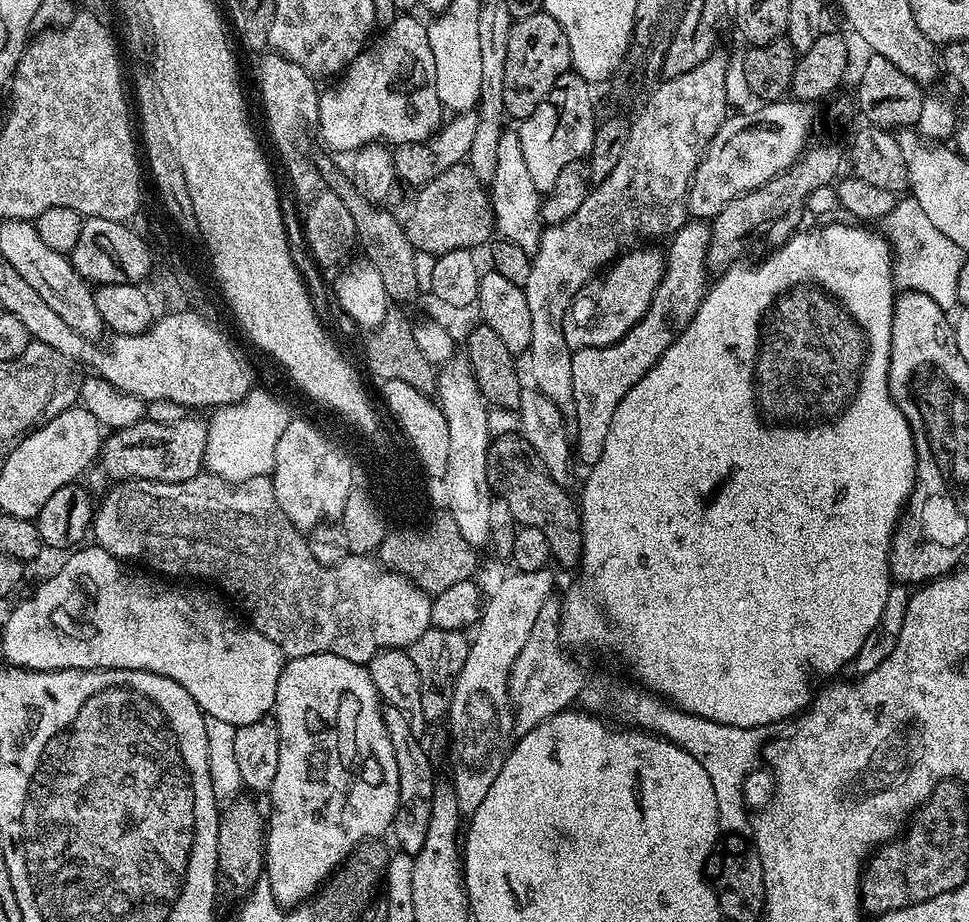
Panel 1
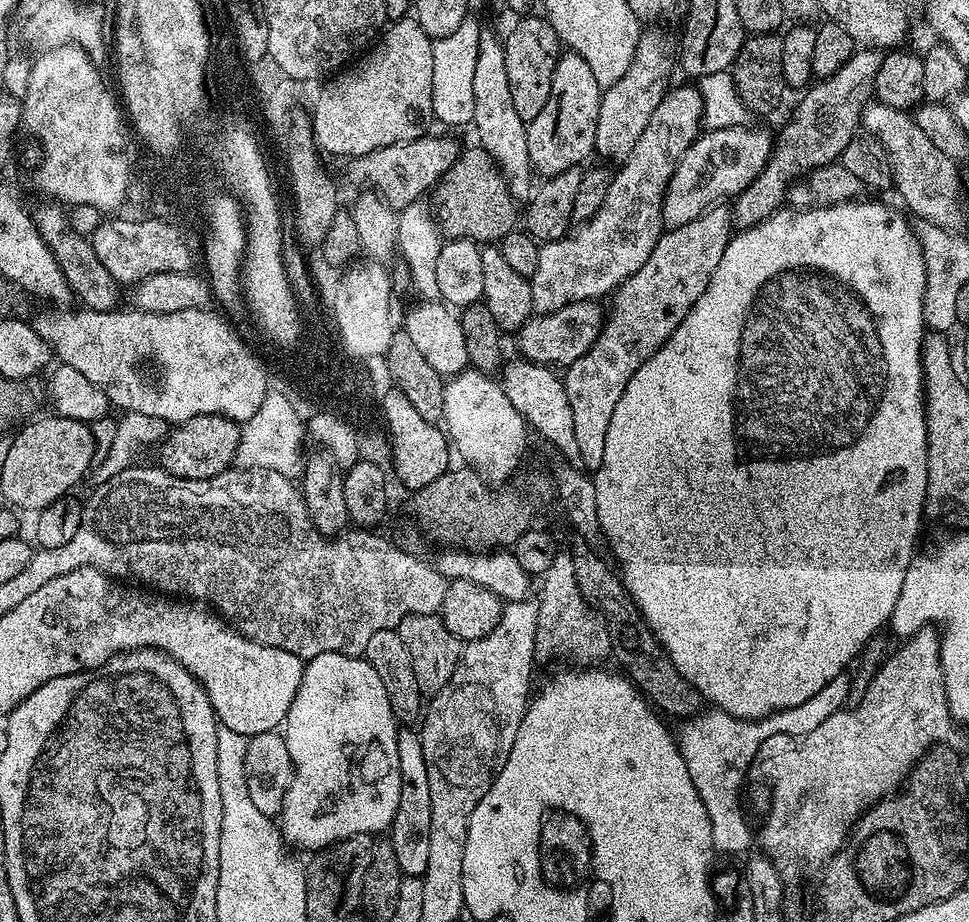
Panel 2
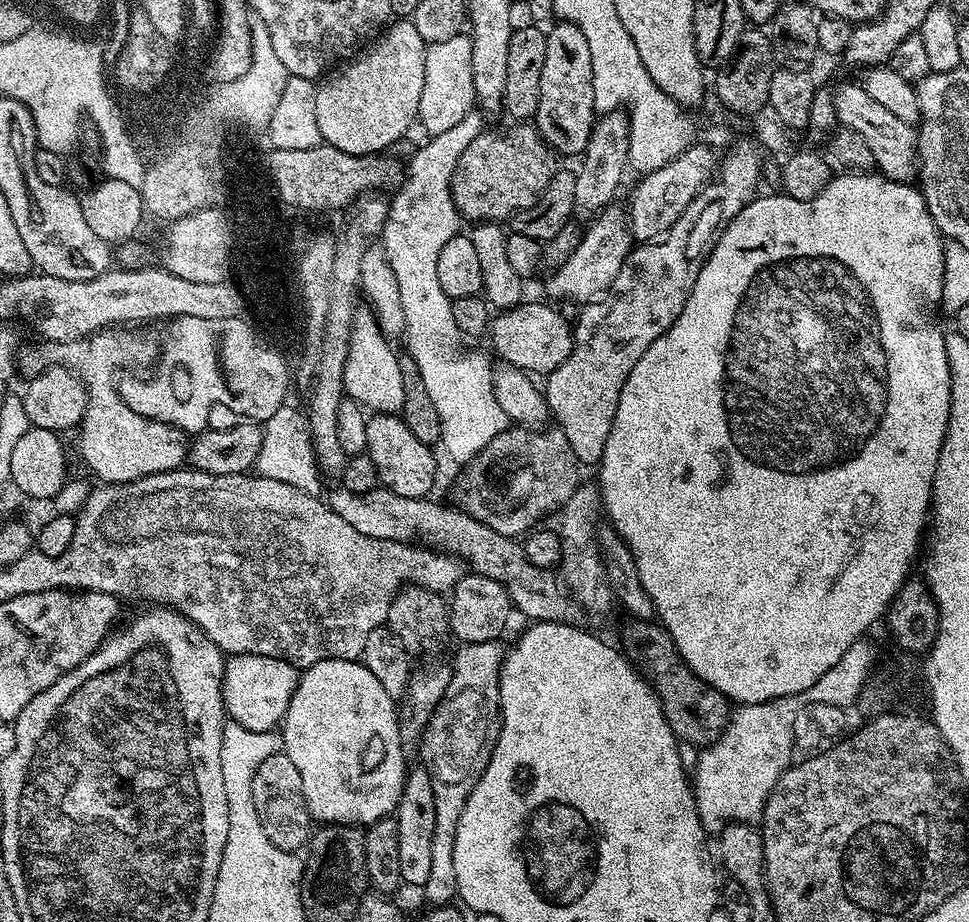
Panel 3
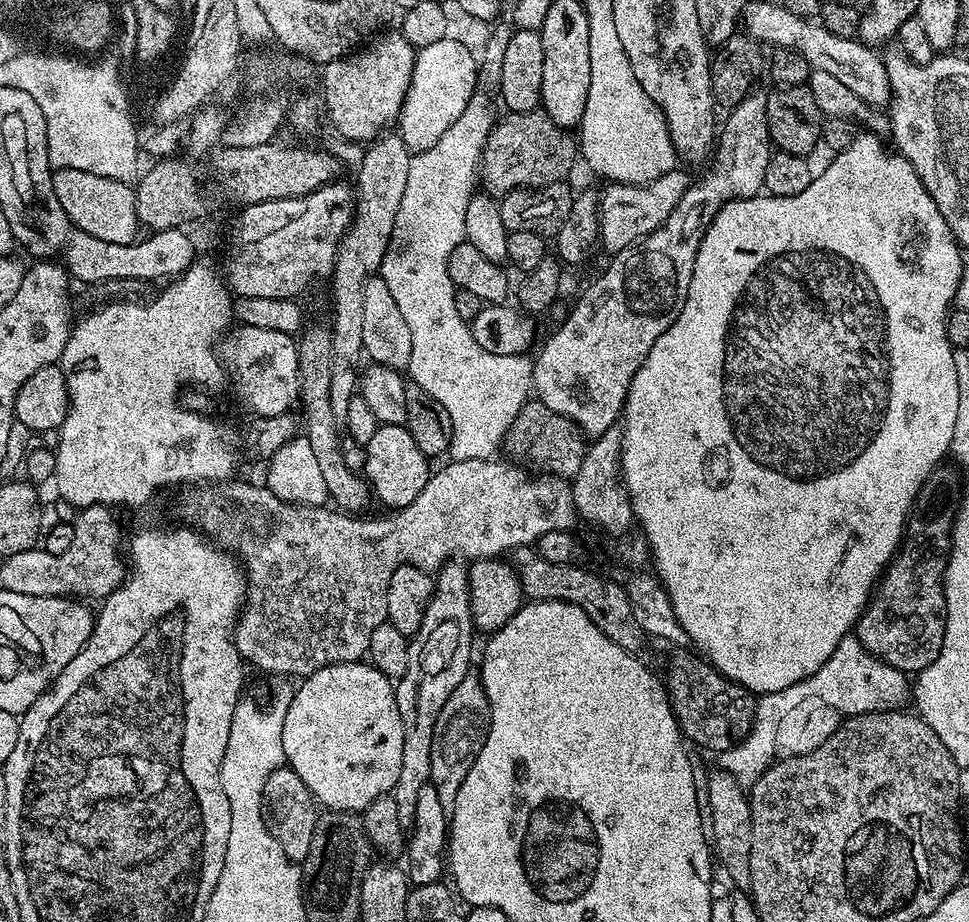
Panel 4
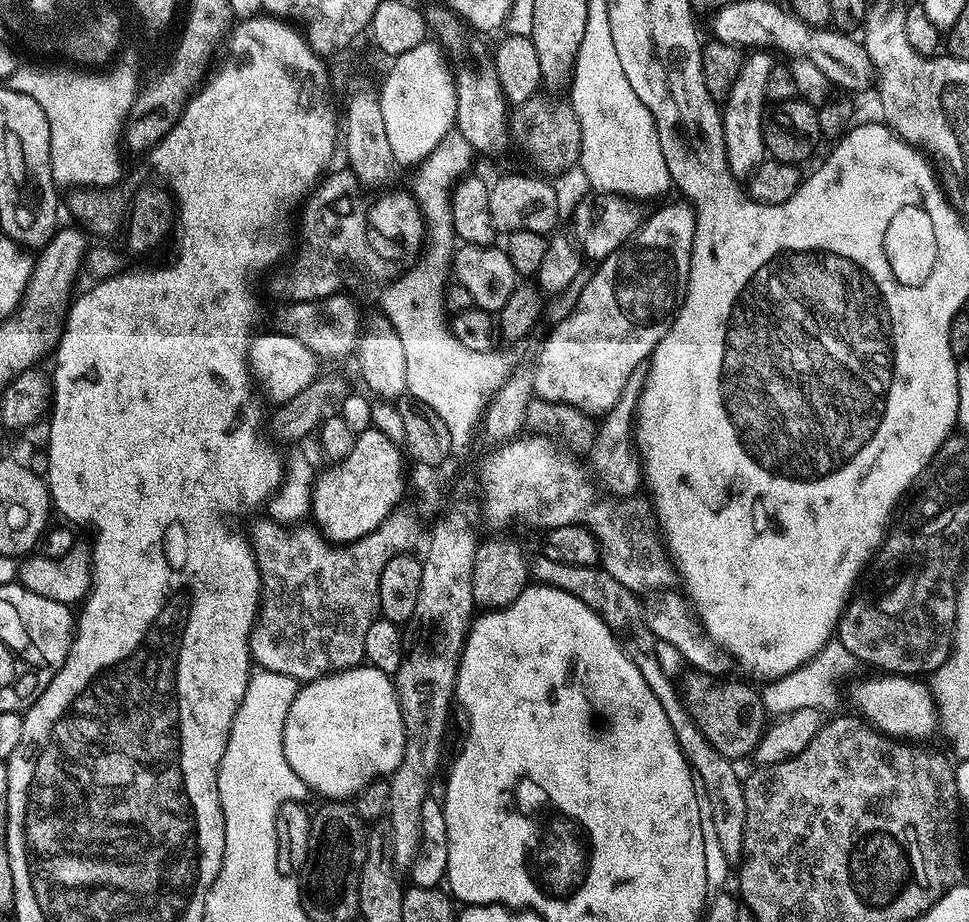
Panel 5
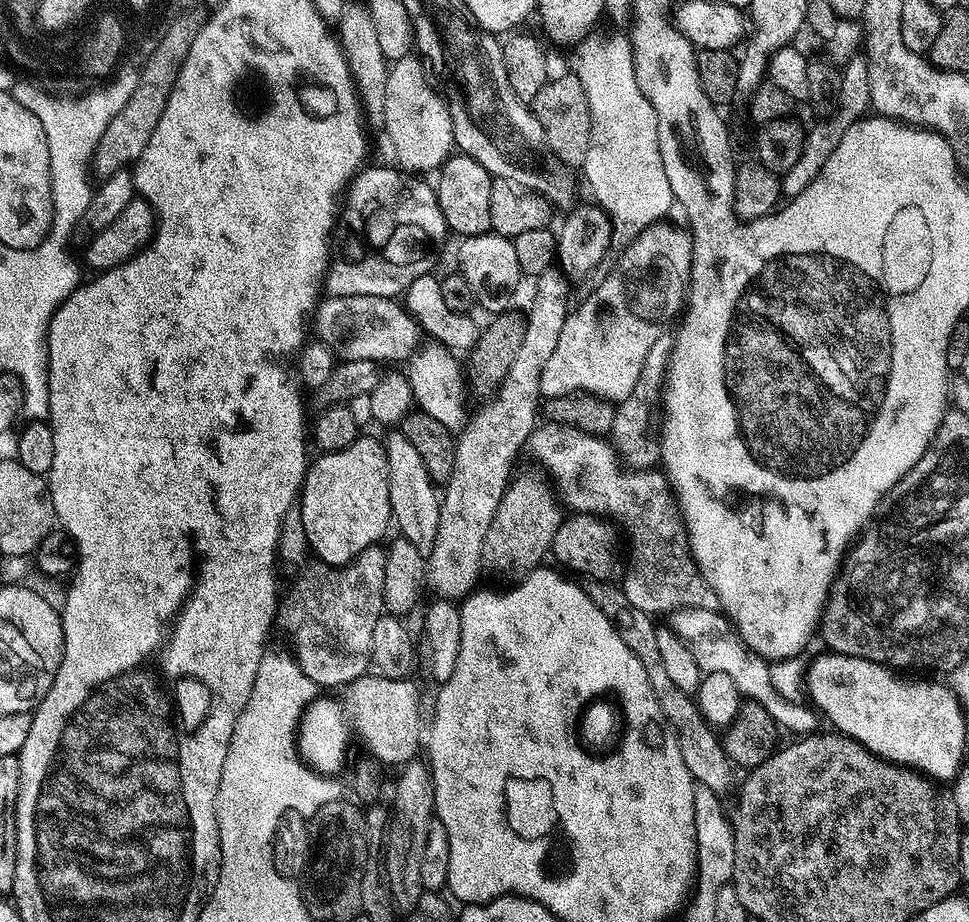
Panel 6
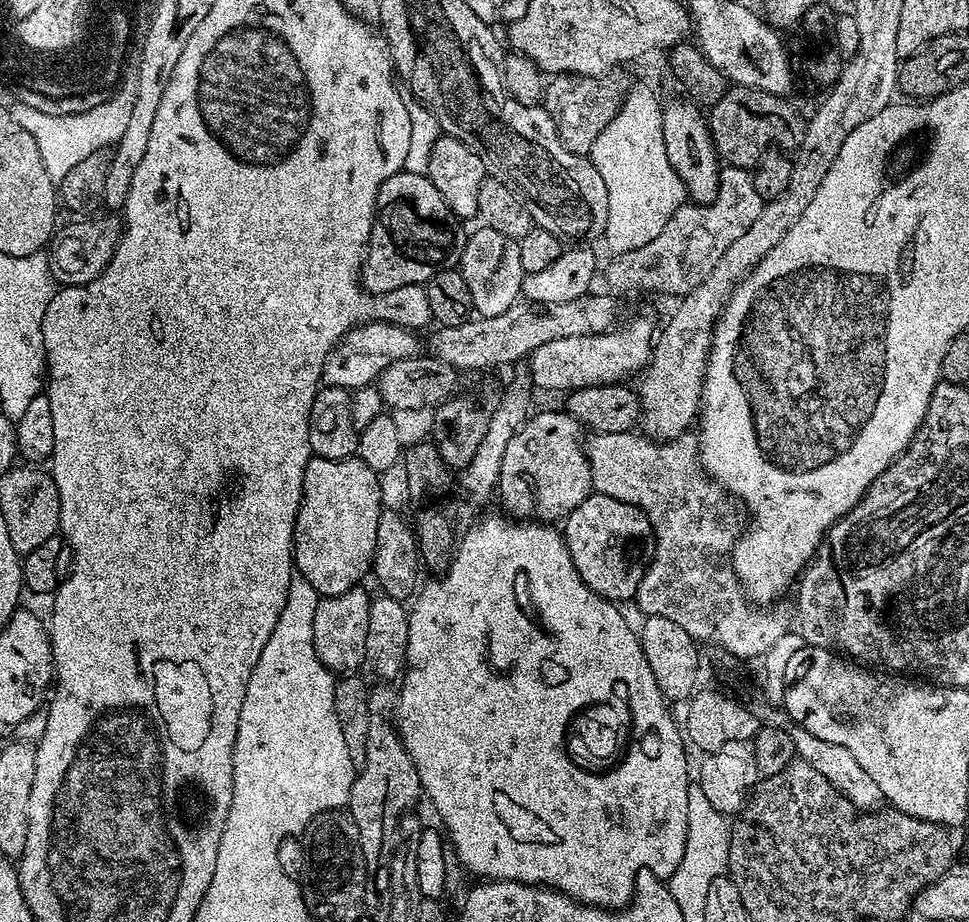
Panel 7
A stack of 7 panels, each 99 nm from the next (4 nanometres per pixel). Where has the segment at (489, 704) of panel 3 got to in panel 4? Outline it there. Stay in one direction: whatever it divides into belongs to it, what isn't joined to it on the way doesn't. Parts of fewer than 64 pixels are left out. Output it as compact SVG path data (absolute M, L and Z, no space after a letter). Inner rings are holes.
M469 674L454 686L454 694L446 698L438 722L434 722L434 738L430 742L430 782L438 790L438 799L445 810L454 806L454 798L460 795L462 782L470 774L470 766L477 752L488 736L488 699L484 693L484 684L479 675Z

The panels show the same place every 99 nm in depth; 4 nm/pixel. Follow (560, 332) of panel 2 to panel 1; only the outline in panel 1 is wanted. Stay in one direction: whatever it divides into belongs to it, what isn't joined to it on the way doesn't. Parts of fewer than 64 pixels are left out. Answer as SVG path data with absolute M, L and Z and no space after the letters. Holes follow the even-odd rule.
M637 246L617 256L596 279L578 290L564 315L568 348L604 348L621 340L644 317L654 298L654 290L658 290L658 282L662 282L666 259L663 251L655 252L652 248L655 247Z

